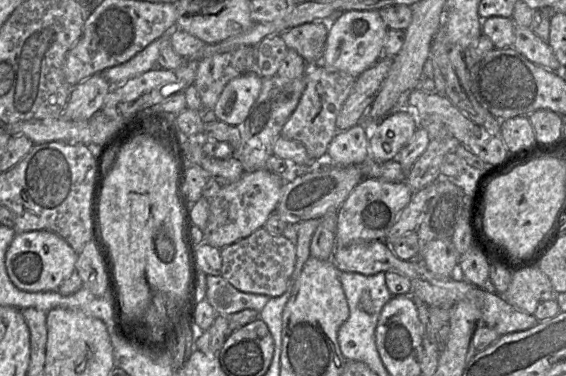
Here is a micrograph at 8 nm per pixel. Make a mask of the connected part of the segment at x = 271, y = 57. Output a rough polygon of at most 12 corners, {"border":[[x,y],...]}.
{"border":[[280,35],[256,46],[256,73],[277,75],[287,50]]}

